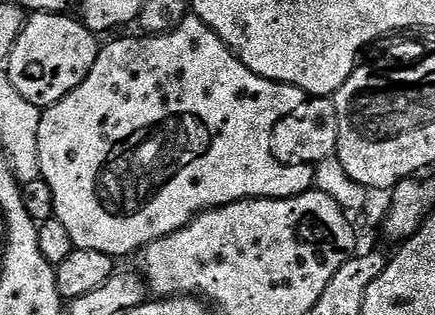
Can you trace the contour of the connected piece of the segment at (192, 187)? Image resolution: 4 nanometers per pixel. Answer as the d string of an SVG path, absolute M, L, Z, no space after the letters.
M187 16L175 29L164 34L140 36L141 38L115 38L99 51L93 68L89 68L89 76L69 92L57 104L48 106L41 113L41 124L37 132L37 148L39 149L39 172L53 188L53 204L55 217L65 224L69 236L73 236L76 250L92 250L105 252L116 260L122 260L126 254L138 255L149 244L185 228L192 218L207 210L215 210L219 206L228 206L234 202L242 202L244 198L292 198L298 194L306 194L315 184L314 165L287 165L279 163L270 151L270 137L274 126L289 113L302 106L305 95L301 88L290 86L284 82L274 82L268 78L257 76L234 52L226 46L201 19Z

